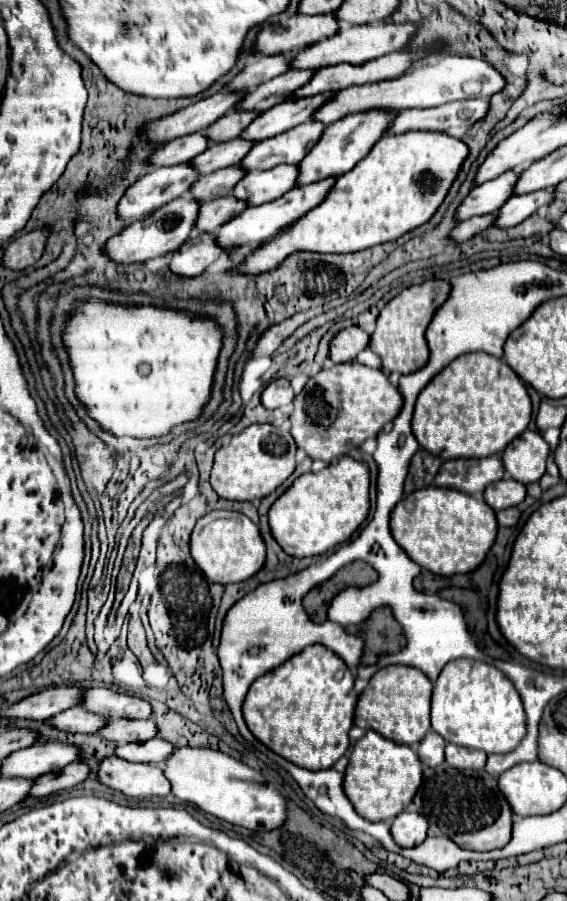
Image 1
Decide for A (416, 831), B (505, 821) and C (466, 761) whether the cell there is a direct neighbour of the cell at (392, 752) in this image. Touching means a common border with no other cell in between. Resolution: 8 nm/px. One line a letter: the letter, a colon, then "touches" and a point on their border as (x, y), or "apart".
A: touches (400, 812)
B: touches (421, 781)
C: apart

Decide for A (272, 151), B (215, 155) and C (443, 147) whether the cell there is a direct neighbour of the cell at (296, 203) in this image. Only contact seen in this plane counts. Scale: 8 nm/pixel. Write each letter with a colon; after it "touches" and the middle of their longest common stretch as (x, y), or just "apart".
A: apart
B: apart
C: touches (315, 206)

